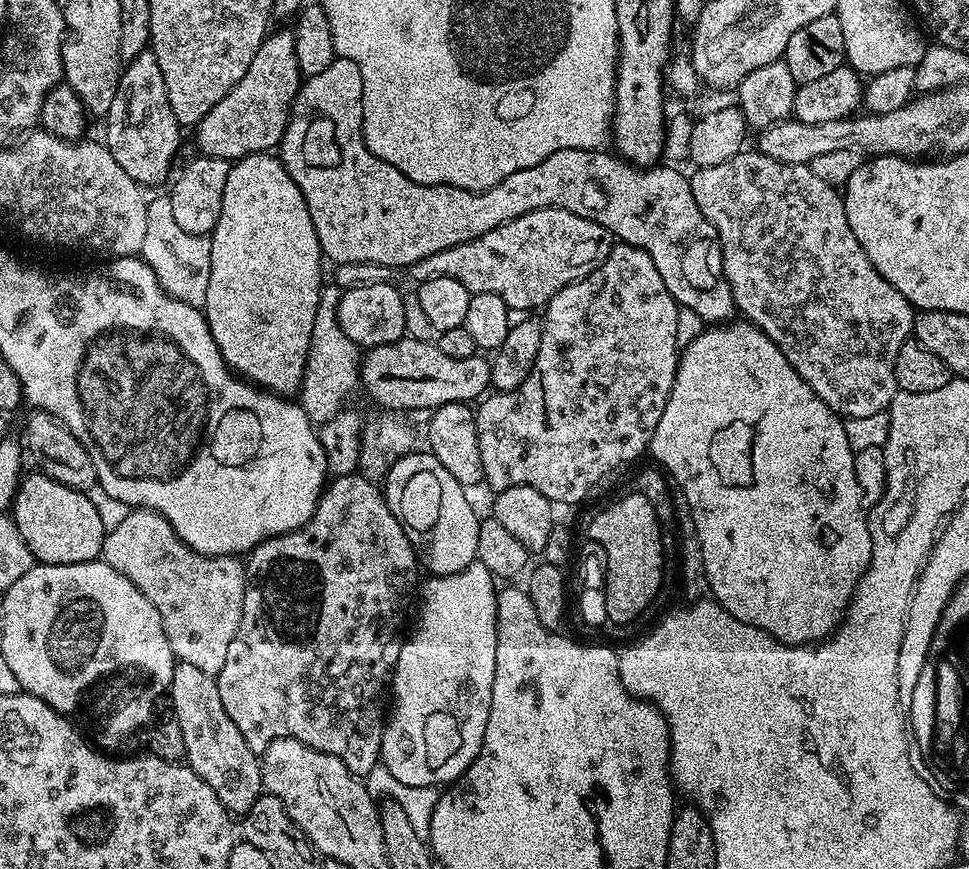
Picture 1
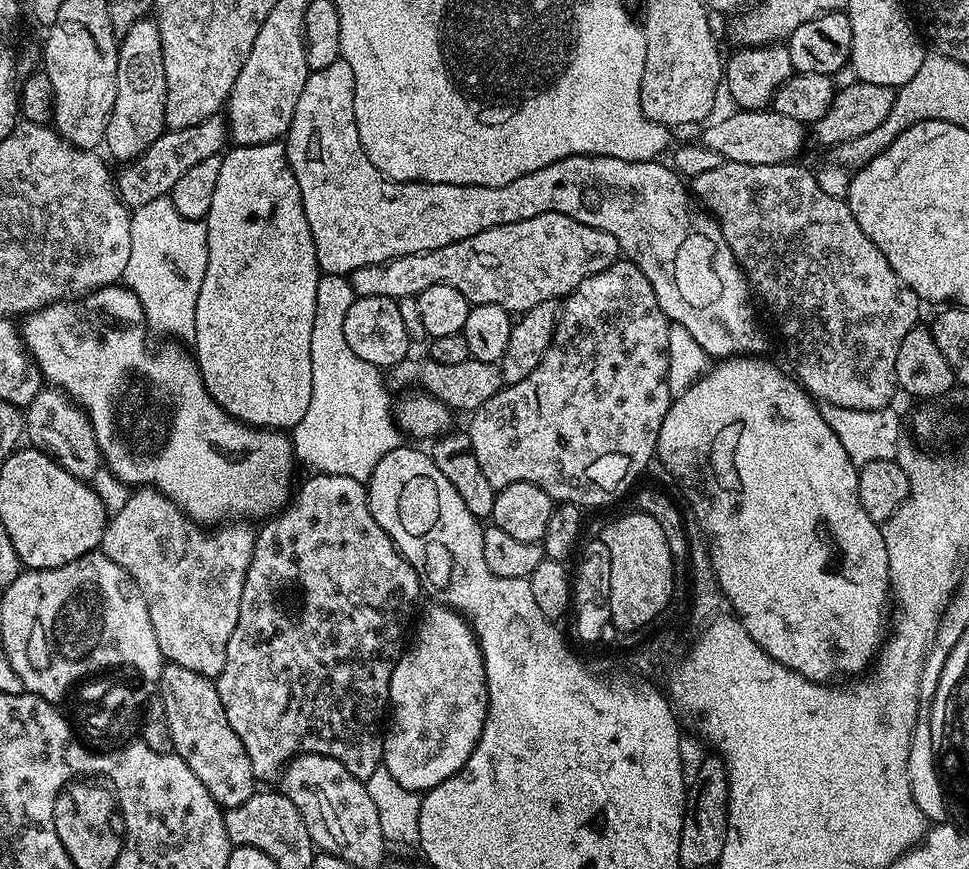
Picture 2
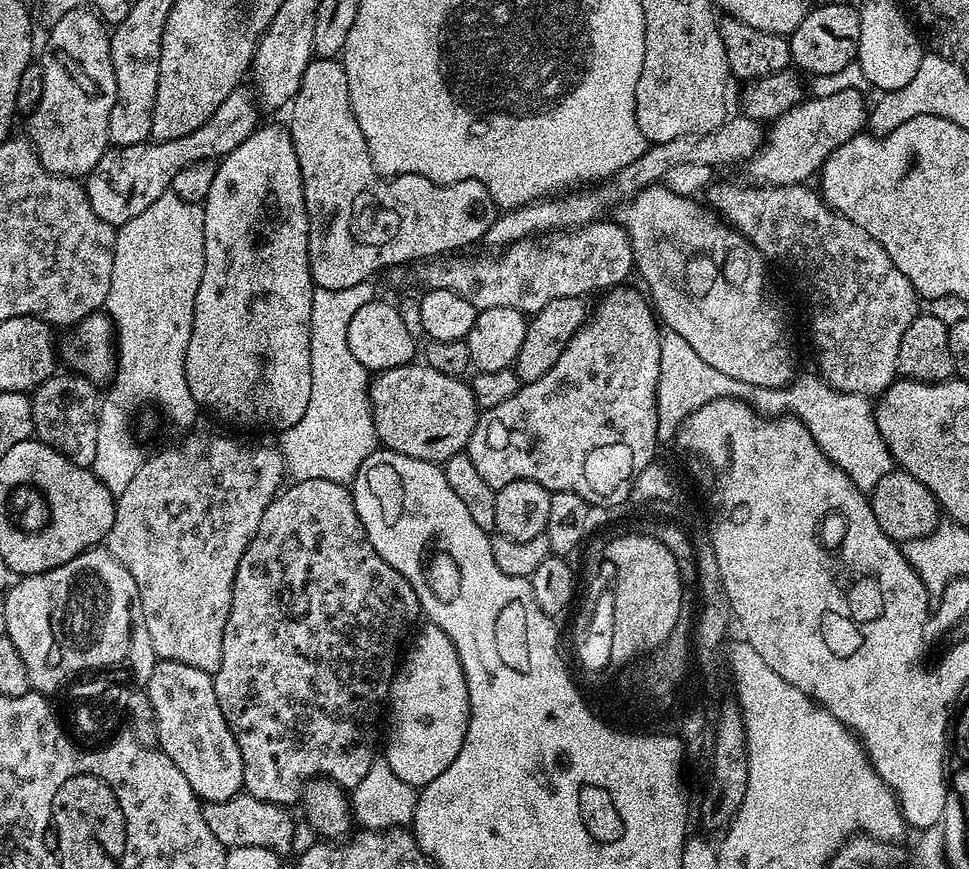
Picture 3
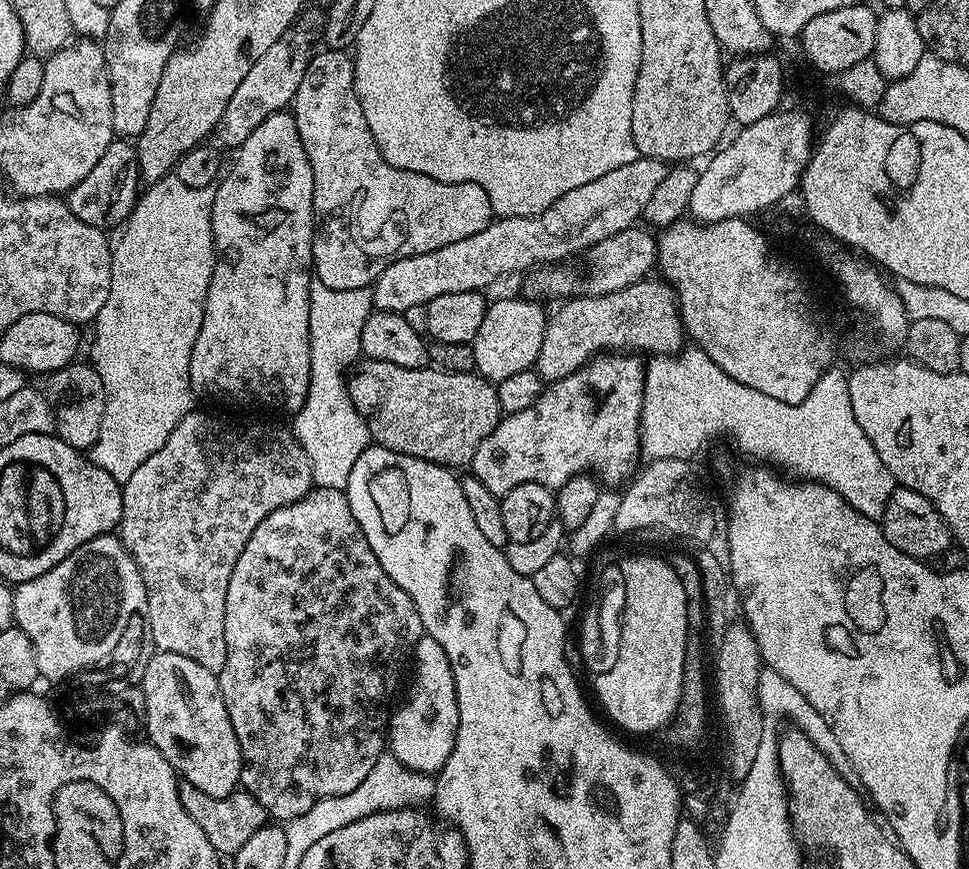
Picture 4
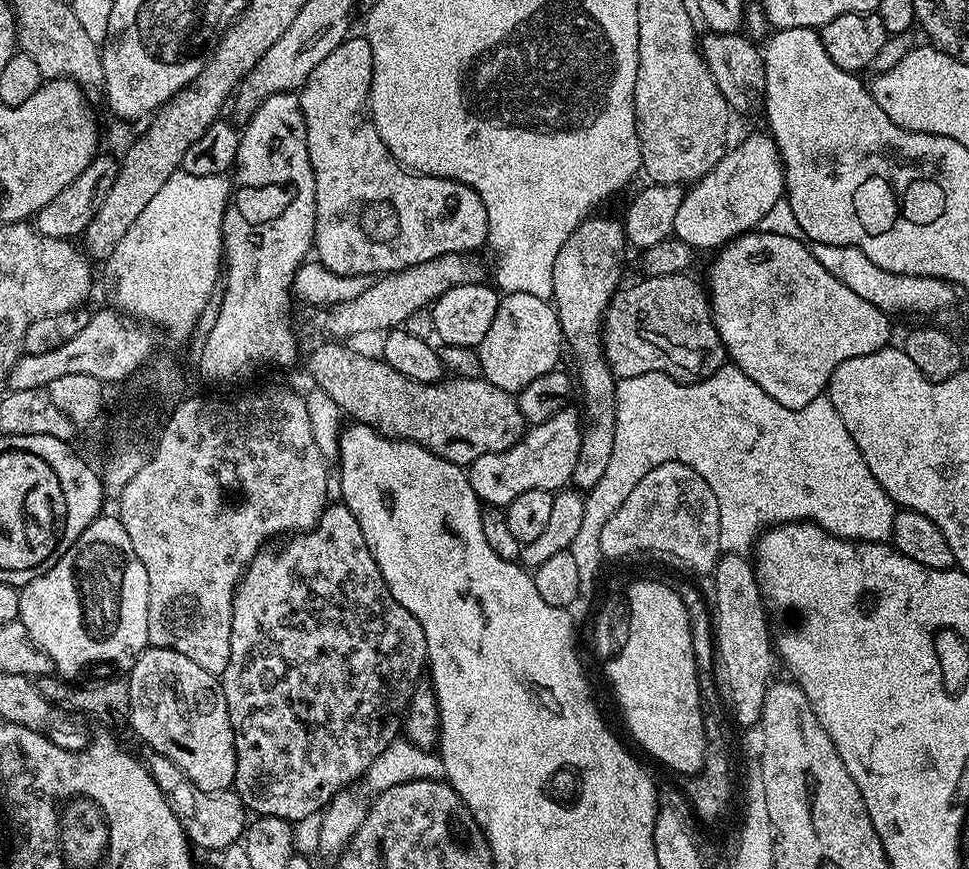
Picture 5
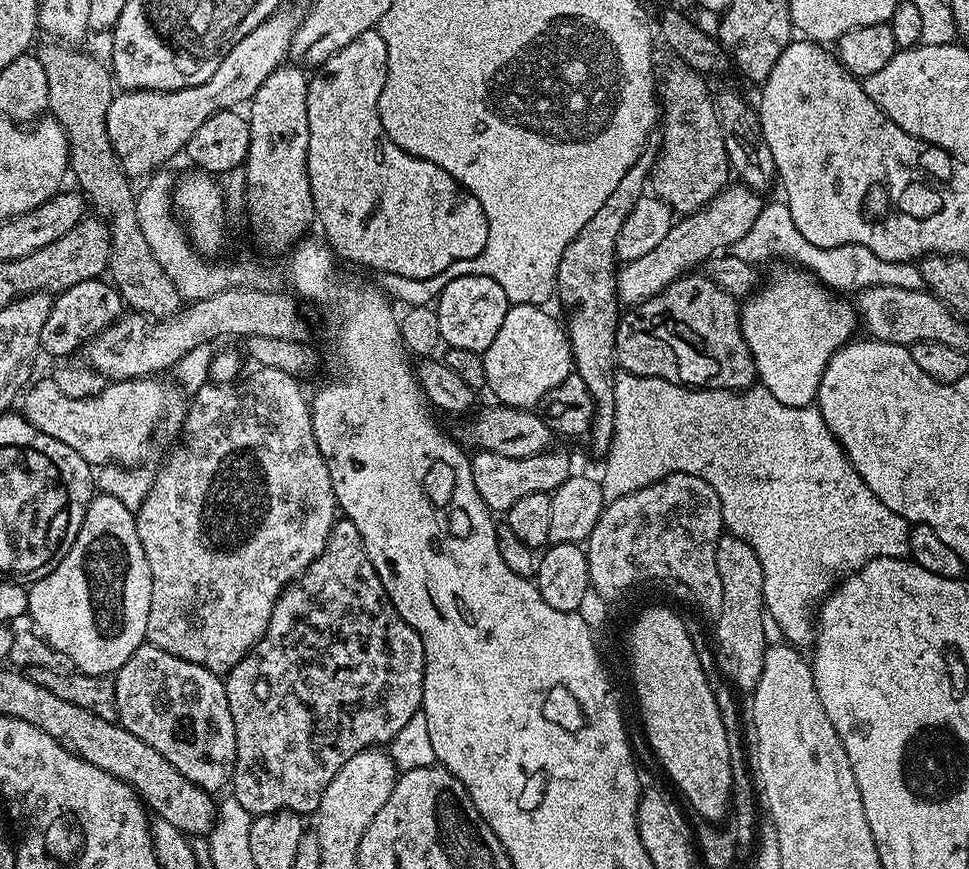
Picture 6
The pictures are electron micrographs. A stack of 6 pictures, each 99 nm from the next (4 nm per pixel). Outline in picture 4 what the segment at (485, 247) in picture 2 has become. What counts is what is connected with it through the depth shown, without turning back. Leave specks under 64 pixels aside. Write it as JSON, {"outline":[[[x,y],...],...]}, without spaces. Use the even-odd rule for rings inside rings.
{"outline":[[[633,226],[587,249],[588,261],[584,264],[584,277],[580,277],[568,262],[537,267],[527,273],[528,281],[525,282],[524,288],[528,292],[525,293],[532,298],[545,296],[548,300],[559,301],[561,298],[571,298],[580,293],[585,296],[601,296],[626,290],[626,286],[634,286],[651,273],[648,272],[651,268],[653,271],[657,267],[658,240],[651,231],[648,232],[643,232],[640,226]]]}

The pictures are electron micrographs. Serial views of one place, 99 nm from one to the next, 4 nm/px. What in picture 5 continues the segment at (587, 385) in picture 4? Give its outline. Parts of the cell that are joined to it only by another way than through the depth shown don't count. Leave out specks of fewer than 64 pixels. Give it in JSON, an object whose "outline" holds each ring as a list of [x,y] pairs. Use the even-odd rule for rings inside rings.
{"outline":[[[561,410],[546,422],[531,425],[514,446],[501,452],[482,454],[482,458],[468,465],[468,481],[476,497],[485,505],[503,509],[514,502],[518,494],[526,494],[526,490],[555,493],[563,489],[571,481],[574,462],[578,462],[582,427],[581,413],[568,411]]]}

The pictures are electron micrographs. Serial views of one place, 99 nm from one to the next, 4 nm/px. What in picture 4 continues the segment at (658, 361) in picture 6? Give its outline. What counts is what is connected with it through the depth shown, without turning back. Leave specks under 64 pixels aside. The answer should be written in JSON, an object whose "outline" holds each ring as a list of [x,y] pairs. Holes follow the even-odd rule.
{"outline":[[[645,278],[634,286],[626,286],[626,290],[618,290],[601,296],[585,296],[577,294],[565,299],[556,313],[548,316],[548,325],[542,334],[542,348],[538,350],[534,370],[545,382],[561,380],[574,374],[591,357],[605,350],[615,350],[624,354],[631,350],[636,354],[652,356],[675,356],[686,344],[684,323],[680,321],[680,310],[676,303],[676,293],[663,279]]]}

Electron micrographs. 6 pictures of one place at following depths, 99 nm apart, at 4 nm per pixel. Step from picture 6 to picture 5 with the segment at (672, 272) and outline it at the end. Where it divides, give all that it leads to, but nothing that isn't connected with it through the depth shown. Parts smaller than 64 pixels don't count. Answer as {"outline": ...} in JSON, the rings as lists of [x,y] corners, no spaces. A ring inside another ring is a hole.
{"outline":[[[761,132],[746,137],[737,148],[729,147],[718,166],[685,191],[674,218],[675,239],[686,242],[694,250],[719,250],[736,237],[753,231],[766,218],[770,206],[781,200],[785,195],[784,164],[771,135]]]}

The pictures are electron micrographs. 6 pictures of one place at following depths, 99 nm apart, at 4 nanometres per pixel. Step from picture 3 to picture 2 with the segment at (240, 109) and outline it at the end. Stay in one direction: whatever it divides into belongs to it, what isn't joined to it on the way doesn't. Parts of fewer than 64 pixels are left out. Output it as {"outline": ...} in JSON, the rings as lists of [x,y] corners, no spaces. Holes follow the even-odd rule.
{"outline":[[[220,114],[202,122],[194,122],[194,126],[165,130],[143,154],[127,161],[123,165],[124,169],[115,173],[116,192],[120,195],[120,201],[128,209],[135,210],[146,206],[146,202],[154,202],[154,198],[169,195],[174,182],[178,182],[186,170],[191,170],[198,162],[217,159],[225,151],[229,140],[227,119]]]}

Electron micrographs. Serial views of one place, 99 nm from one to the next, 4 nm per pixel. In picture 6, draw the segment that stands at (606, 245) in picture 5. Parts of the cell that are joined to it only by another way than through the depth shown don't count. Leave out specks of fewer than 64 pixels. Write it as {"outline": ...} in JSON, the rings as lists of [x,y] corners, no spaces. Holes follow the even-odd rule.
{"outline":[[[653,130],[648,136],[648,145],[642,150],[634,166],[626,170],[626,175],[620,179],[610,198],[602,202],[600,209],[594,213],[594,218],[590,218],[590,222],[586,222],[586,226],[578,230],[570,246],[566,246],[556,275],[558,296],[566,303],[573,304],[572,313],[566,319],[568,341],[572,347],[572,366],[575,375],[586,382],[586,390],[590,390],[590,398],[594,402],[594,418],[587,430],[586,440],[600,454],[607,453],[614,438],[614,386],[618,375],[616,326],[622,315],[616,290],[616,243],[618,234],[622,231],[622,222],[630,218],[630,210],[634,210],[634,206],[646,195],[659,153],[660,134]]]}

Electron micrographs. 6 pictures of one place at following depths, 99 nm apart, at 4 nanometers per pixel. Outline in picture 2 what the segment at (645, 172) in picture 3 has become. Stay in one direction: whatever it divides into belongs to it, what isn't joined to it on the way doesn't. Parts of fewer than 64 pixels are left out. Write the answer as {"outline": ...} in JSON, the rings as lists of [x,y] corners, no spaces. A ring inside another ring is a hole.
{"outline":[[[732,110],[729,116],[711,124],[704,132],[703,147],[709,152],[717,152],[724,160],[746,162],[750,166],[786,164],[795,161],[804,148],[805,124],[771,110]]]}

